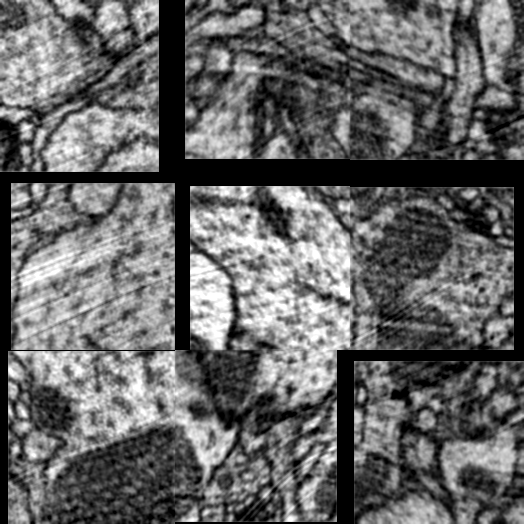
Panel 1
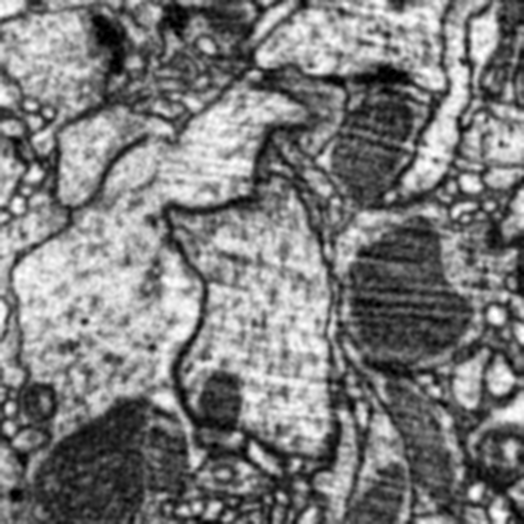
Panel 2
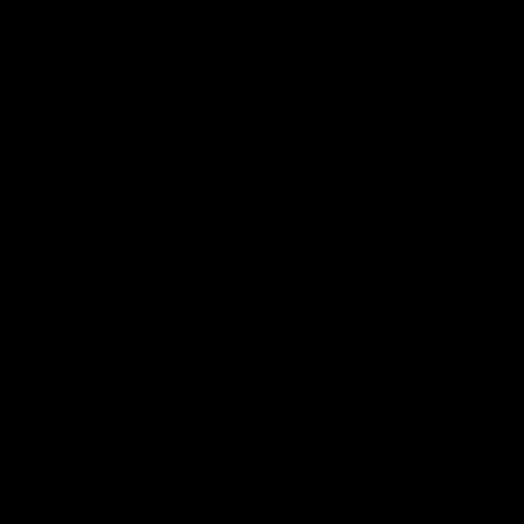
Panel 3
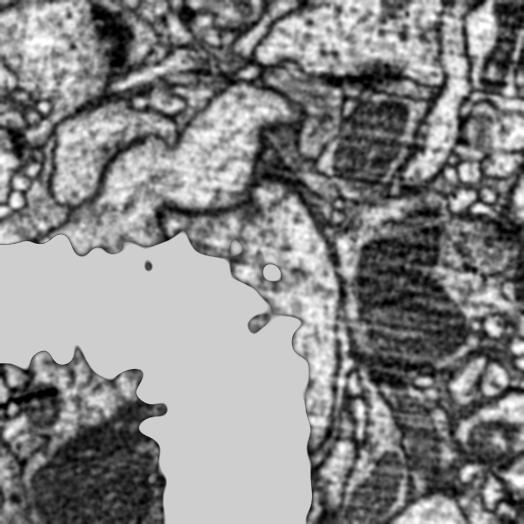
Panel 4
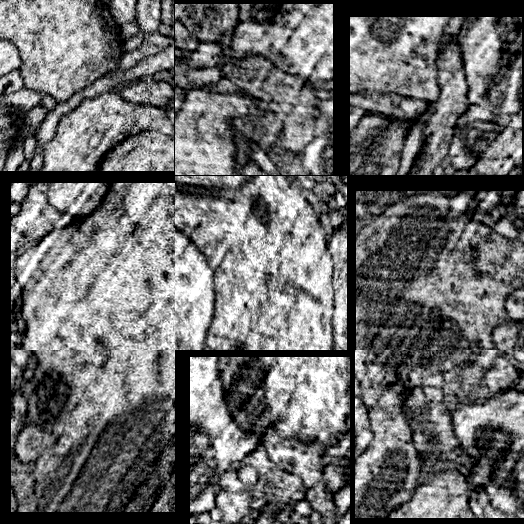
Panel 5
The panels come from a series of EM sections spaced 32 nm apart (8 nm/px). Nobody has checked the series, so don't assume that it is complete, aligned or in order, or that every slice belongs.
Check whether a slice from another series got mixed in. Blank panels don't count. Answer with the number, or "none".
none

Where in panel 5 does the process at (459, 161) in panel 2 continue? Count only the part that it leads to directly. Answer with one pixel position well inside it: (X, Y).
(464, 161)

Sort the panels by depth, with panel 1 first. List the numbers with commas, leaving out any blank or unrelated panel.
1, 5, 4, 2

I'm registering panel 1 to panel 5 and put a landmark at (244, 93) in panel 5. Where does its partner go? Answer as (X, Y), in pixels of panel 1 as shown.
(285, 53)

